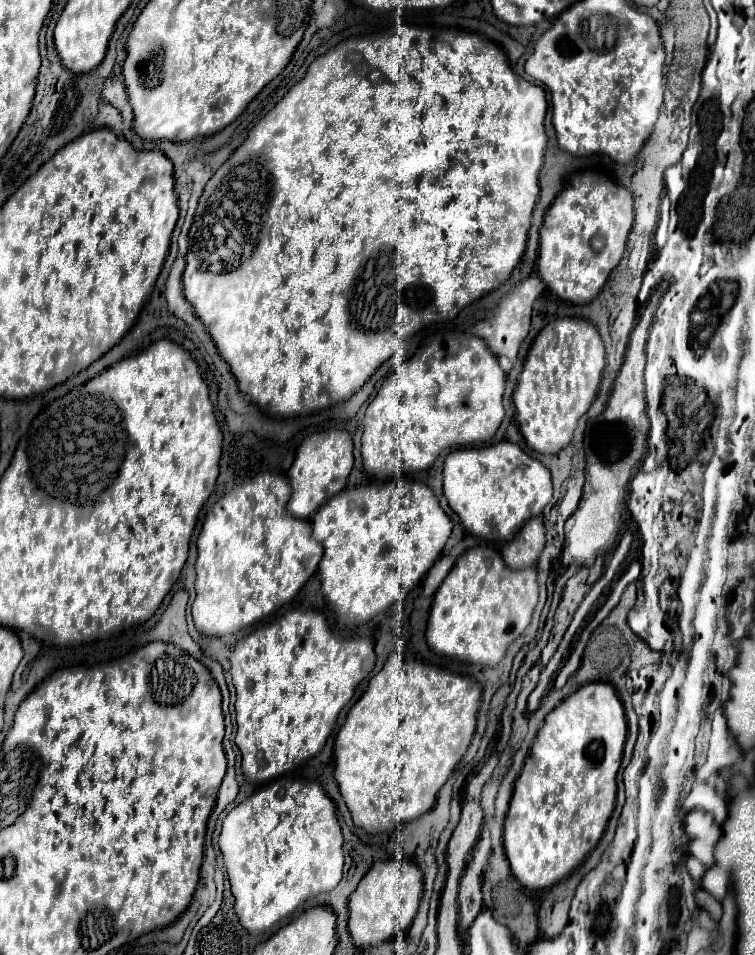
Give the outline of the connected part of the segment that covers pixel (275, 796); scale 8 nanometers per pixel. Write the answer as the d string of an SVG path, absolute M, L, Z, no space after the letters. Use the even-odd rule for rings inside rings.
M277 778L259 792L245 798L223 820L219 848L223 852L223 862L235 898L235 914L239 924L249 934L261 934L269 930L281 918L293 914L293 910L307 898L333 890L343 876L343 834L337 822L335 804L317 782L303 784Z

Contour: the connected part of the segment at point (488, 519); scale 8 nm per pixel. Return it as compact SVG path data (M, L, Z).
M507 440L487 448L459 448L445 460L443 496L469 534L487 540L511 540L551 500L551 472Z

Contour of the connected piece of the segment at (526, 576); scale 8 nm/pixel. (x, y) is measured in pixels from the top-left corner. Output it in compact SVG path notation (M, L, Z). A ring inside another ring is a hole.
M477 546L459 556L455 568L447 574L443 584L439 586L429 622L427 622L427 644L435 654L443 654L449 658L457 658L461 662L481 664L481 666L495 666L505 656L507 646L523 634L529 626L533 610L539 600L539 586L537 586L537 572L535 568L525 570L511 570L505 566L501 554L489 546Z

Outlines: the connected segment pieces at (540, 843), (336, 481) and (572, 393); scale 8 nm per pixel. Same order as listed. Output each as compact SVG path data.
M589 682L563 700L545 720L531 746L527 762L515 782L513 798L505 818L505 852L513 876L529 890L543 890L561 882L601 840L609 816L615 808L617 770L621 766L627 720L623 704L613 686Z
M331 428L307 436L297 450L293 466L287 472L289 486L291 486L287 512L299 520L309 520L309 516L313 516L315 510L325 500L329 500L331 496L339 494L345 488L351 468L353 468L353 440L347 430Z
M557 318L535 338L519 384L513 392L519 430L529 448L541 454L557 454L571 438L579 418L589 410L599 390L605 364L605 348L599 330L583 318Z

